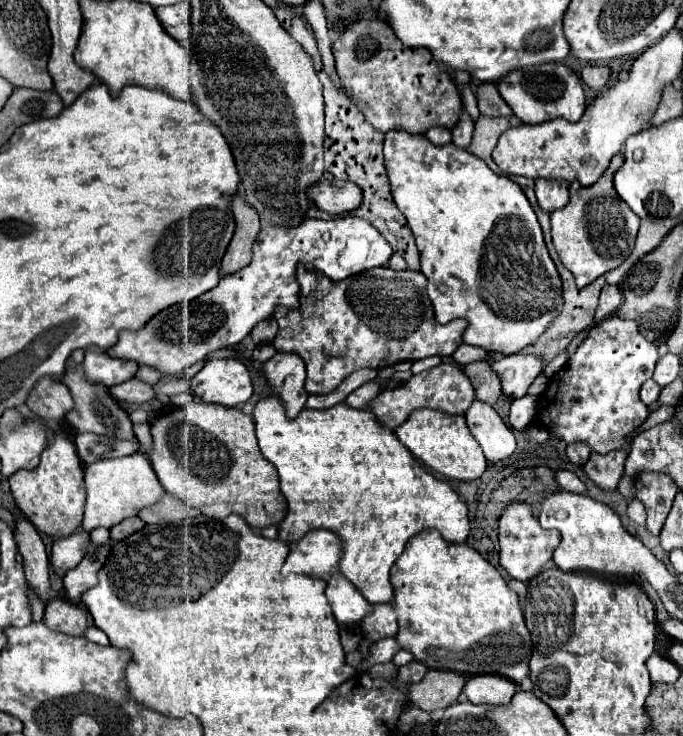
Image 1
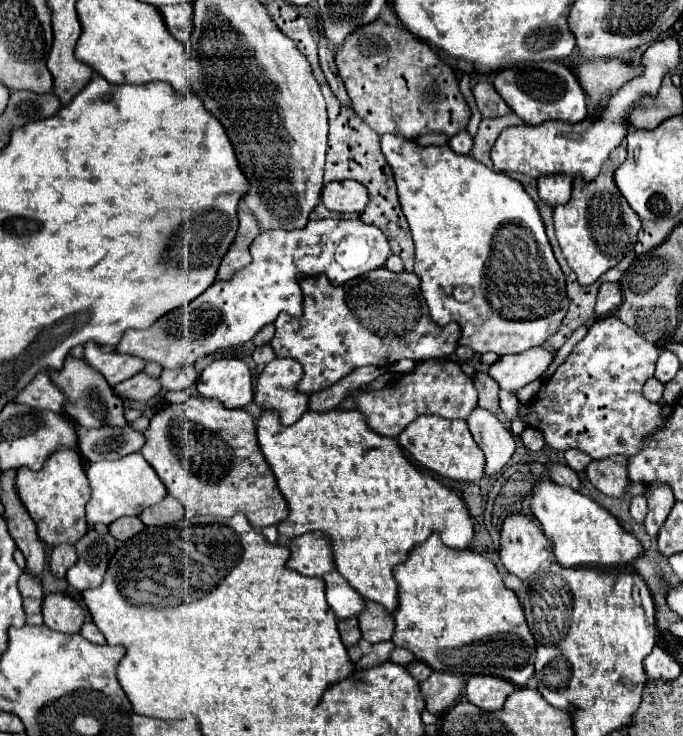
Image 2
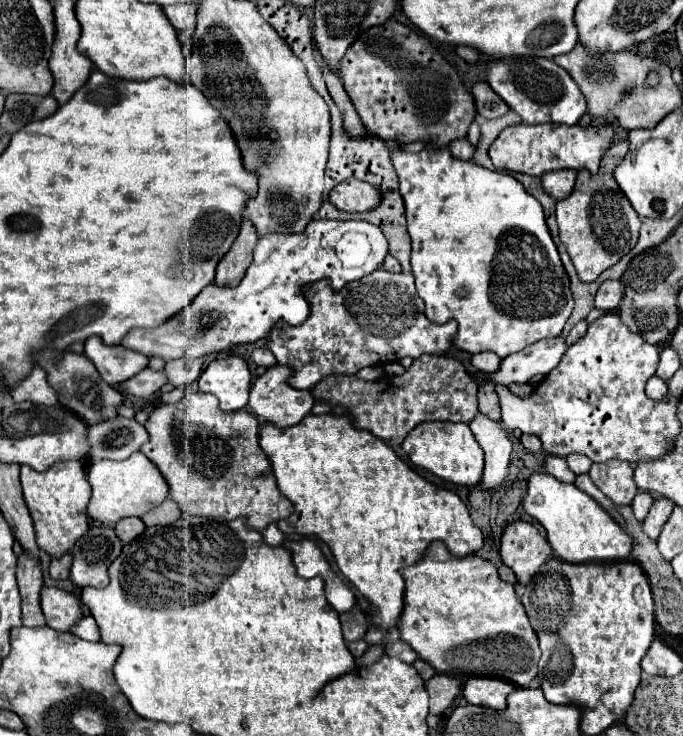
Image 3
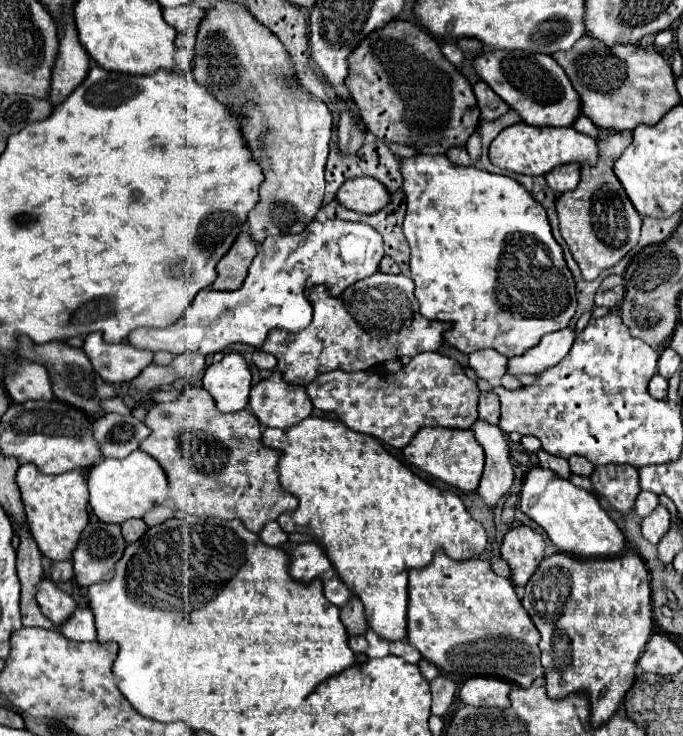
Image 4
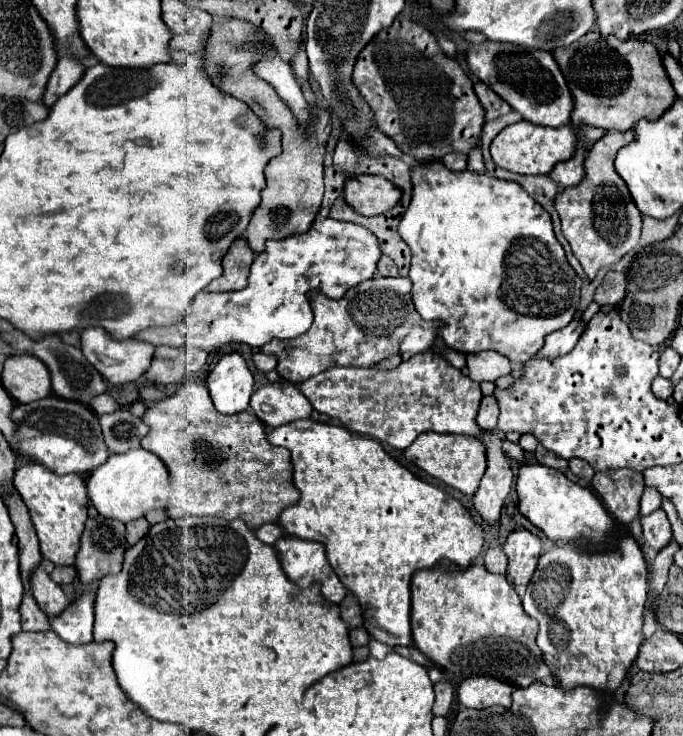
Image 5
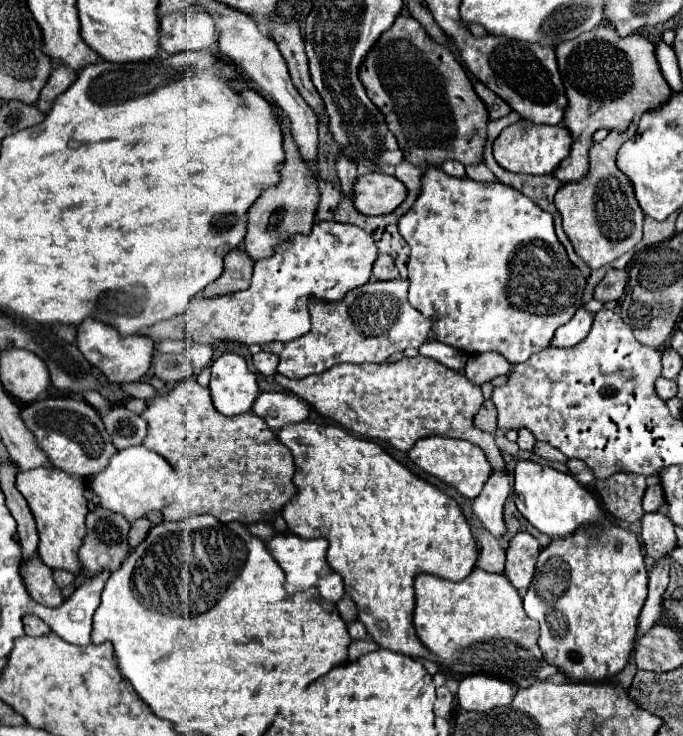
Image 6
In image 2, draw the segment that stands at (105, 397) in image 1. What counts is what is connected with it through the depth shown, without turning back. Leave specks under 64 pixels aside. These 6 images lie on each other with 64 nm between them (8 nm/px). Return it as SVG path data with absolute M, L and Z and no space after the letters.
M66 356L64 368L60 372L48 372L48 376L64 392L64 396L66 396L64 412L78 426L82 426L82 428L100 428L104 424L108 424L108 426L124 426L126 424L122 398L116 396L112 386L108 386L108 382L92 366L88 366L82 358Z

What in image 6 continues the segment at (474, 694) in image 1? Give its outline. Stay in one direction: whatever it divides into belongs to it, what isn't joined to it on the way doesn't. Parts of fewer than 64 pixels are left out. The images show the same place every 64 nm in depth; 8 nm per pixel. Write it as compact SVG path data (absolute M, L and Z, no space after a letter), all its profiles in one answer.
M472 674L460 682L456 698L468 712L488 712L498 706L508 706L514 698L514 686L494 676Z

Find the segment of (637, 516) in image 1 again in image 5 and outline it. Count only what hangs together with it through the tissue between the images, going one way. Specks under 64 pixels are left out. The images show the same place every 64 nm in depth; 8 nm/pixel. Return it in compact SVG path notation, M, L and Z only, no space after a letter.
M648 486L648 488L644 490L644 494L642 494L642 500L640 500L640 514L646 516L646 514L658 510L660 504L662 504L660 492L656 492L656 488L650 488L650 486Z

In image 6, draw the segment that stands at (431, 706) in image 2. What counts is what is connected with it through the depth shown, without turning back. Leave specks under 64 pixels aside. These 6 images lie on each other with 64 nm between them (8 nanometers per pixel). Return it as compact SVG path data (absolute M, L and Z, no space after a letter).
M440 686L436 692L438 692L438 698L436 698L436 704L434 704L434 714L436 716L448 716L450 710L452 710L454 696L448 692L446 686Z

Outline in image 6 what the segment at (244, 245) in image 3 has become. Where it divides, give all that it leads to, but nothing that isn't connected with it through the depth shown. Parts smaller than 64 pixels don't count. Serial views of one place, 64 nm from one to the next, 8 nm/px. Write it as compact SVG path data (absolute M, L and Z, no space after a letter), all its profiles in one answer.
M242 248L232 250L224 260L222 276L216 282L212 282L208 288L204 288L200 296L216 298L216 296L238 292L238 290L246 290L250 286L252 268L254 268L254 262L248 258L248 254Z

